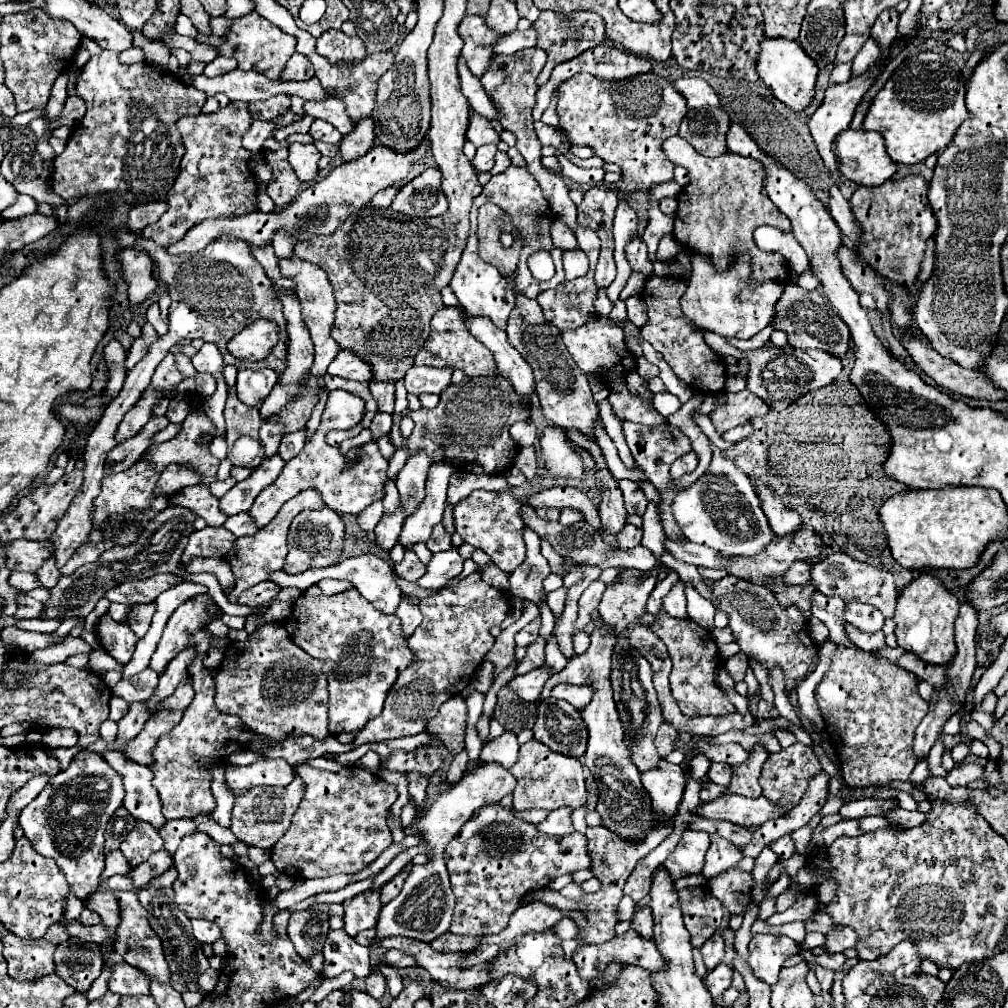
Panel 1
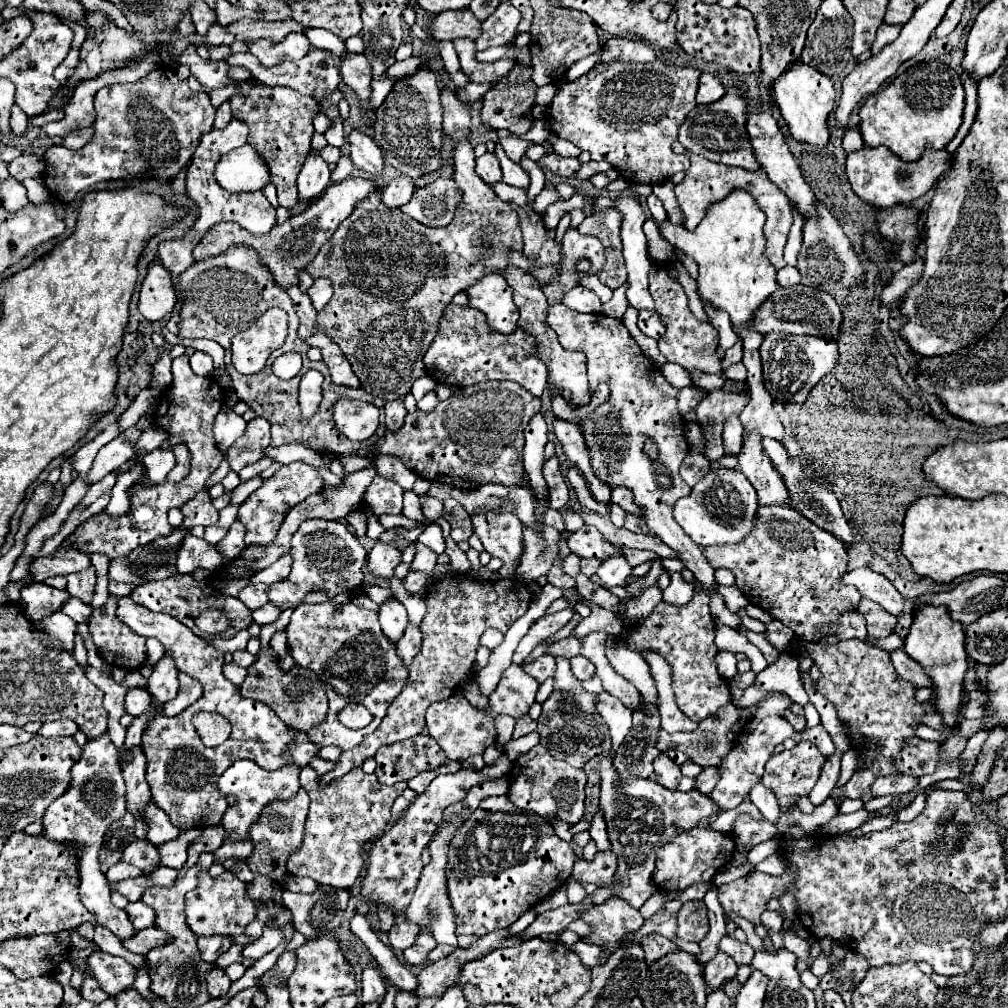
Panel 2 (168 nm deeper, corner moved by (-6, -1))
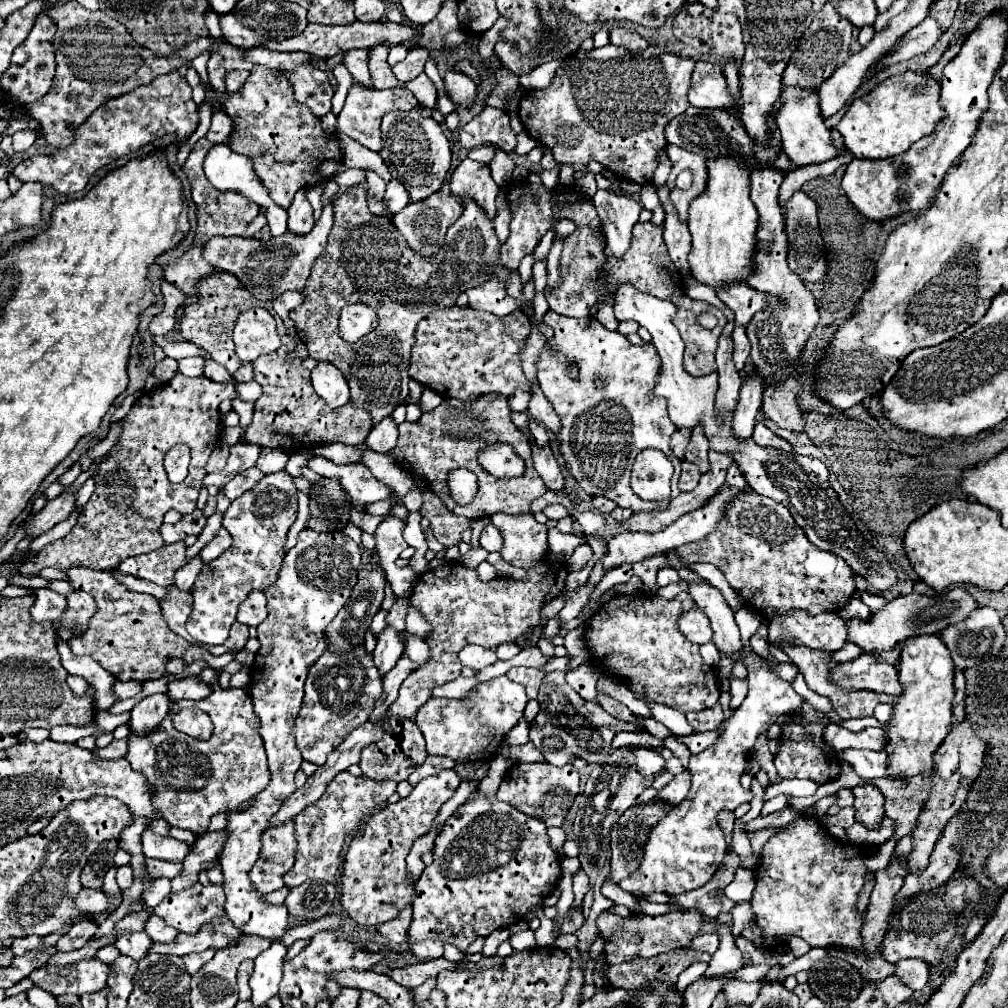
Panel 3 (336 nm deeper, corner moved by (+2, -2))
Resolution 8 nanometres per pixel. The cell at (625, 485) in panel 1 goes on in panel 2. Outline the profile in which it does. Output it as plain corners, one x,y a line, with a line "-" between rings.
624,487
612,489
612,503
618,505
618,507
622,507
622,509
628,511
628,513
634,513
634,515
642,517
642,515
640,515
640,507
636,507
636,503
634,503
634,499
632,499
632,493
630,493
630,491
624,491

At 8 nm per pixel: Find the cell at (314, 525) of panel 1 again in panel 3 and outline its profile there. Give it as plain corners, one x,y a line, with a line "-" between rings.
304,528
298,536
298,544
286,552
282,570
278,574
276,584
270,584
264,590
268,600
268,616
258,626
258,642
260,650
256,652
256,660
250,666
252,678
252,702
254,712
260,718
260,736
268,754
270,782
268,786
252,798
252,804
246,810
228,812
228,826
224,828
226,844
218,852
218,862
224,872
224,890
226,890
226,914
236,924
238,930
264,936
272,940
270,950
262,952
254,960
254,972
250,978
252,986
252,1004
266,1006
270,998
278,994
278,984
282,980
282,964
286,946
280,938
286,934
288,926
288,910
284,904
270,904
264,900
266,894
260,894
256,886
248,878
248,870
258,858
260,852
260,836
268,828
270,818
280,810
284,800
296,790
294,774
302,764
302,756
294,744
294,720
298,716
304,682
310,666
324,652
324,628
334,620
338,610
348,602
352,588
356,586
356,576
362,566
360,546
346,536
344,532
312,532

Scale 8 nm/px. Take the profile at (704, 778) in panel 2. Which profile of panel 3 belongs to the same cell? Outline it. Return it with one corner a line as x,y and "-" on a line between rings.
684,770
682,774
674,776
674,780
658,792
658,800
664,800
664,802
672,802
672,804
680,804
686,796
688,796
688,790
692,786
692,774
688,770

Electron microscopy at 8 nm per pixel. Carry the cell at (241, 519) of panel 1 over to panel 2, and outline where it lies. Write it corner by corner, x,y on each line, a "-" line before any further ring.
232,523
228,535
216,545
216,549
220,551
222,559
234,559
236,555
240,555
240,551
244,549
244,525
242,523

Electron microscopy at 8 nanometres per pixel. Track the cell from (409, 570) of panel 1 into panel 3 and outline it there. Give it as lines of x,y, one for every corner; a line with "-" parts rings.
396,598
396,602
394,602
394,606
392,606
392,610
388,612
388,616
386,616
386,622
390,624
390,626
394,626
398,632
402,632
404,628
406,628
406,614
408,614
408,600
406,598

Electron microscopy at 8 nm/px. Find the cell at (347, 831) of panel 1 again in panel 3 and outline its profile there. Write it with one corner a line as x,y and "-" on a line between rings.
340,772
336,778
328,784
324,796
304,808
296,818
296,864
290,872
284,874
284,884
288,888
300,886
306,880
324,880
334,884
340,874
340,852
344,846
344,840
348,834
362,828
364,820
376,812
376,808
386,806
386,800
390,794
396,792
396,782
382,780
374,782
366,776
352,776
350,772

